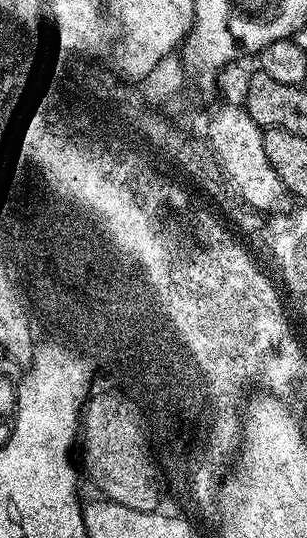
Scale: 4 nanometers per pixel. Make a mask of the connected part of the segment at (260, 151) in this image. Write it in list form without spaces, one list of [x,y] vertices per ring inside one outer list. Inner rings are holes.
[[[220,104],[217,110],[211,111],[212,115],[212,138],[215,138],[216,148],[220,150],[221,158],[224,160],[226,173],[231,177],[231,182],[238,188],[239,195],[247,204],[254,207],[256,211],[276,212],[281,209],[280,206],[286,199],[286,191],[282,180],[278,180],[278,174],[274,172],[274,168],[270,168],[270,160],[266,157],[266,144],[264,143],[264,130],[253,120],[243,106],[229,106]]]

